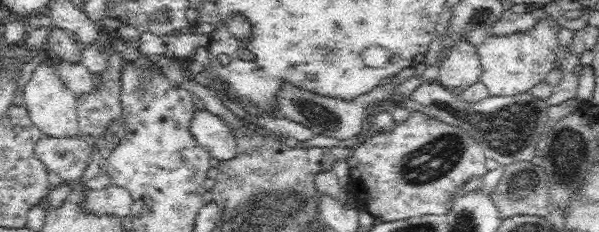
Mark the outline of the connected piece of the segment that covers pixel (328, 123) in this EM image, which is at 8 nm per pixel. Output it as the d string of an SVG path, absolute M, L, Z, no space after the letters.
M408 67L402 70L398 75L398 80L395 84L386 86L378 86L366 94L362 94L356 98L342 99L334 96L326 96L303 88L300 84L294 82L284 82L279 90L274 91L270 98L270 109L274 110L280 117L301 123L313 130L314 134L323 134L325 136L335 137L340 140L352 138L358 135L362 130L365 130L368 125L369 115L365 110L366 106L373 105L382 98L391 96L393 89L404 80L412 78L416 75L416 67Z

